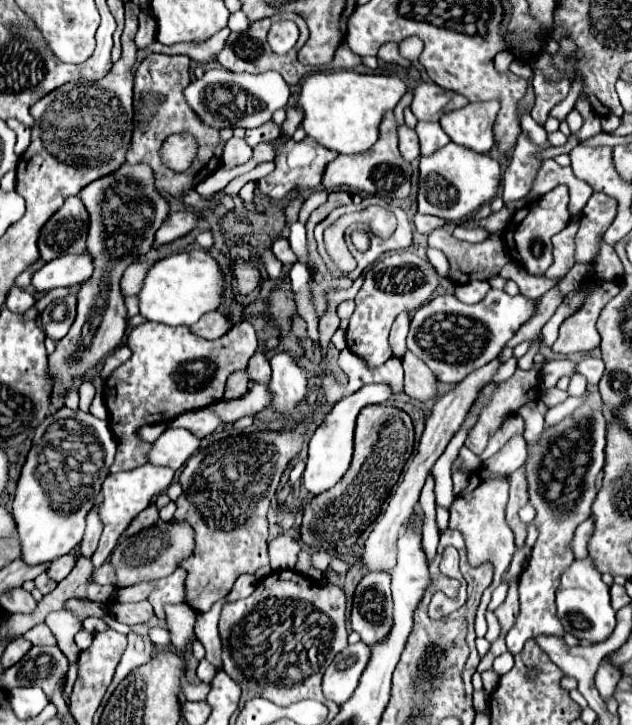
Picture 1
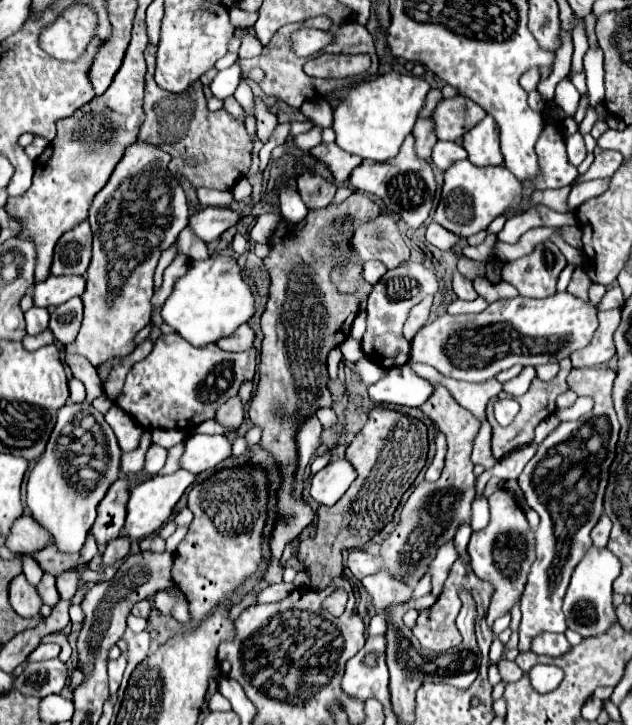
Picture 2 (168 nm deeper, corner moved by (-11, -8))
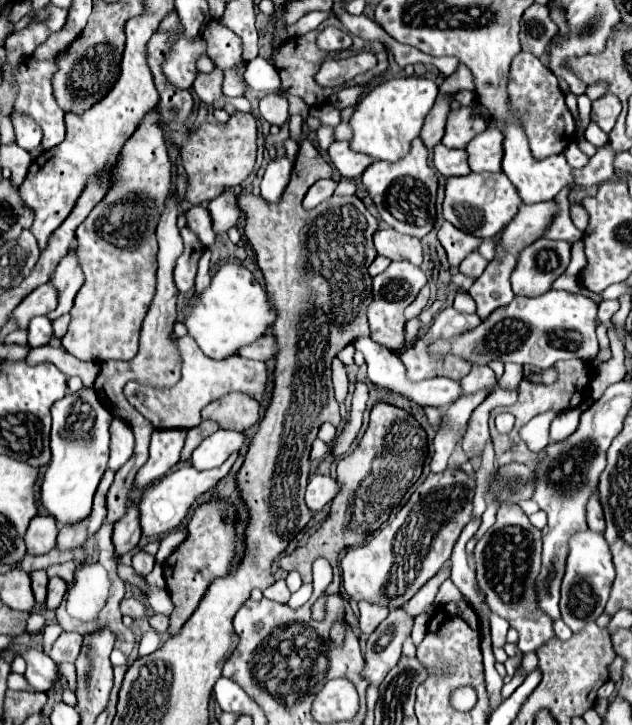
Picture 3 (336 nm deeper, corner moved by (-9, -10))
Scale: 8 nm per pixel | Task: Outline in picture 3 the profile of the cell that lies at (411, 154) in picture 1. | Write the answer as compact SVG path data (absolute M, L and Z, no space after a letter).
M440 96L440 98L436 98L430 114L426 116L426 122L422 126L420 138L428 146L428 150L432 150L436 144L440 144L440 140L444 136L444 126L446 126L446 118L448 118L452 100L454 100L454 96Z

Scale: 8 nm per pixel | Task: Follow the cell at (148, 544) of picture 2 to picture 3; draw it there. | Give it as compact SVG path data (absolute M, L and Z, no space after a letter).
M146 552L134 554L134 558L132 558L132 568L134 568L134 572L136 572L138 576L146 578L146 576L152 572L152 568L154 568L154 556L150 556L150 554L146 554Z

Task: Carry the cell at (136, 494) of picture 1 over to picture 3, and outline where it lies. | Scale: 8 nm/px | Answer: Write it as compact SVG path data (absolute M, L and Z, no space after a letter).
M232 454L222 466L218 468L212 468L212 470L196 470L194 466L190 464L182 464L180 468L168 472L164 478L160 478L158 482L154 482L152 486L148 486L144 492L142 492L142 498L138 502L140 506L140 524L142 524L142 532L146 536L160 536L160 534L168 534L172 530L176 530L184 518L188 516L188 510L192 508L192 504L204 494L208 492L210 488L214 488L218 484L220 478L224 478L232 464L236 462L236 454Z

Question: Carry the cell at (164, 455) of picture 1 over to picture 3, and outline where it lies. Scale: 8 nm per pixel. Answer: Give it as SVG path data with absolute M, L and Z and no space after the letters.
M220 428L212 436L208 436L192 454L192 466L198 470L210 470L226 462L226 458L234 452L242 452L246 444L246 434L238 430Z

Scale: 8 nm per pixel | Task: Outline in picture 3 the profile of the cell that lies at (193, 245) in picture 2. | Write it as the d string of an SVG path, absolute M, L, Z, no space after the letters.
M192 206L188 210L188 226L202 238L204 246L210 246L216 240L216 232L212 228L212 216L206 206Z

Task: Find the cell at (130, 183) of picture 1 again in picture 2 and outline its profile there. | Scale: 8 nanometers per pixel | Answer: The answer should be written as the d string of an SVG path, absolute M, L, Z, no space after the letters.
M134 142L128 146L128 152L116 166L112 180L96 194L88 210L88 222L94 234L94 250L92 262L88 268L86 292L82 294L84 302L84 320L78 332L78 338L72 346L66 348L70 354L86 356L92 364L102 364L112 356L128 356L134 350L134 336L150 324L150 298L152 298L152 276L158 264L162 250L170 248L182 226L188 224L188 204L184 190L178 180L170 176L166 164L170 156L160 148L144 142Z

